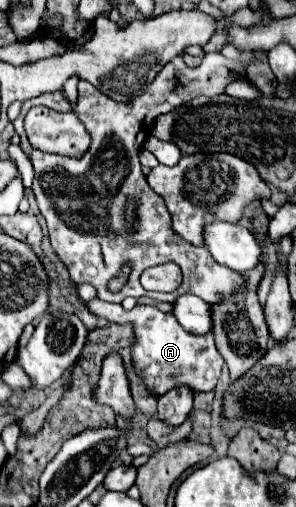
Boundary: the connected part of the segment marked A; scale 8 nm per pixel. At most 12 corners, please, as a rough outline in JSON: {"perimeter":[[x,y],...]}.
{"perimeter":[[94,298],[90,312],[134,324],[134,366],[154,394],[214,390],[224,366],[214,336],[172,314]]}

